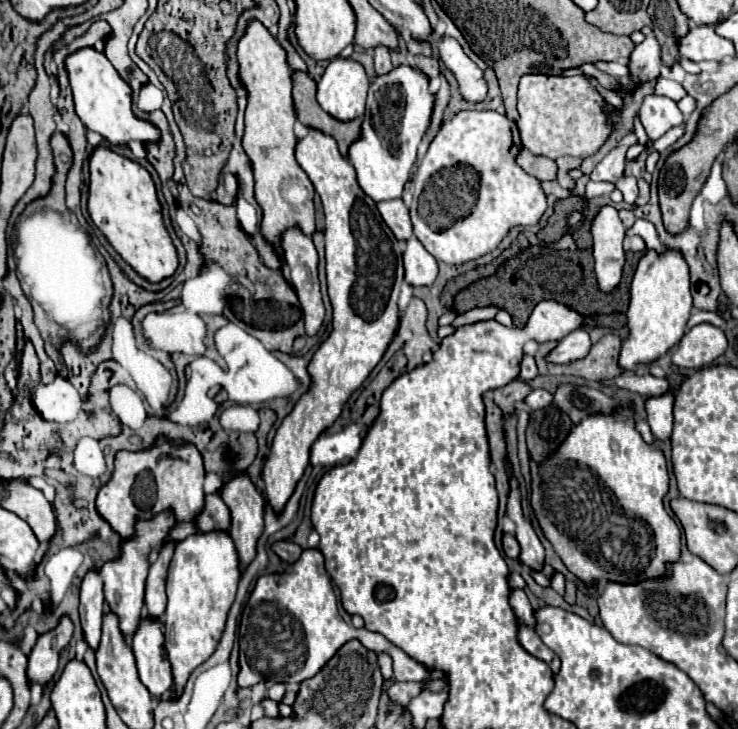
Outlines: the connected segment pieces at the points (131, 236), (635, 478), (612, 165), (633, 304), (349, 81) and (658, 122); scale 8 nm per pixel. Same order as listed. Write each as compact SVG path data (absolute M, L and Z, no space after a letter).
M96 147L90 153L88 169L88 213L94 225L136 273L154 283L170 277L178 267L178 257L162 223L162 207L150 173L136 161L126 159L108 147Z
M628 407L618 409L618 413L614 417L588 417L586 421L582 421L580 425L576 425L570 431L570 437L560 445L558 453L554 453L554 457L550 457L550 461L546 461L546 465L532 465L532 509L534 515L546 535L546 539L554 545L556 553L560 555L560 559L564 561L564 565L582 581L592 583L592 581L642 581L646 577L662 577L666 575L666 563L670 561L678 561L680 557L680 529L676 525L676 521L668 515L668 511L664 509L664 495L668 493L668 469L666 469L666 459L664 455L654 447L654 445L646 445L640 437L640 433L634 429L634 421L632 421L632 411Z
M634 133L626 135L626 137L622 139L622 143L620 143L614 151L610 151L610 153L596 165L596 169L592 171L590 179L592 179L592 181L610 181L610 183L616 183L616 181L620 179L620 175L624 173L624 165L626 165L624 155L626 155L626 149L628 149L630 145L634 145L634 143L636 143Z
M646 249L630 287L630 307L626 313L630 335L622 343L620 367L626 371L636 371L658 361L682 339L690 311L690 269L684 255L674 249L666 249L664 253Z
M336 57L328 63L316 97L326 113L340 121L350 121L362 117L368 85L370 81L358 61Z
M648 95L642 103L640 111L640 121L646 129L646 135L650 139L662 137L668 129L682 125L684 115L680 113L676 101L668 97L658 97L658 95Z

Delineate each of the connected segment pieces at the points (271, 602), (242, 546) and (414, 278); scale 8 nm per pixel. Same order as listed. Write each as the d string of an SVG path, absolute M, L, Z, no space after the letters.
M304 549L300 559L288 565L280 575L262 575L252 589L240 619L240 671L238 687L252 687L260 681L302 683L318 673L318 669L350 639L362 641L370 651L386 651L394 661L396 681L420 681L426 667L414 661L396 645L390 645L380 633L368 629L354 629L344 623L338 613L332 581L324 569L324 555L320 549Z
M246 473L230 477L220 489L220 497L230 509L230 537L234 537L234 543L238 545L238 555L242 557L240 569L244 569L254 559L256 539L264 529L266 501Z
M410 237L406 241L404 271L406 271L406 277L404 279L412 287L432 285L434 279L436 279L436 275L438 275L436 259L424 249L424 245L416 237Z

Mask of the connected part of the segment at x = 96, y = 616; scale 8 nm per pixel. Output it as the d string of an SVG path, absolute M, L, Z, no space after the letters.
M90 569L80 585L80 621L82 621L84 639L92 649L96 649L100 641L102 613L104 613L102 579L96 569Z

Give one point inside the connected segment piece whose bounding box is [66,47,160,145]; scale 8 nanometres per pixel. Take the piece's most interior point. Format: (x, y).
(103, 99)

